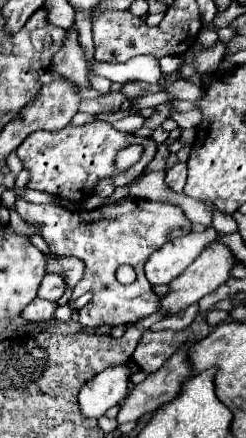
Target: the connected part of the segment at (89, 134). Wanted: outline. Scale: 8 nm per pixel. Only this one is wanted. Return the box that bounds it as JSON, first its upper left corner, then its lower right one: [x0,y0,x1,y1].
[18,121,158,203]

